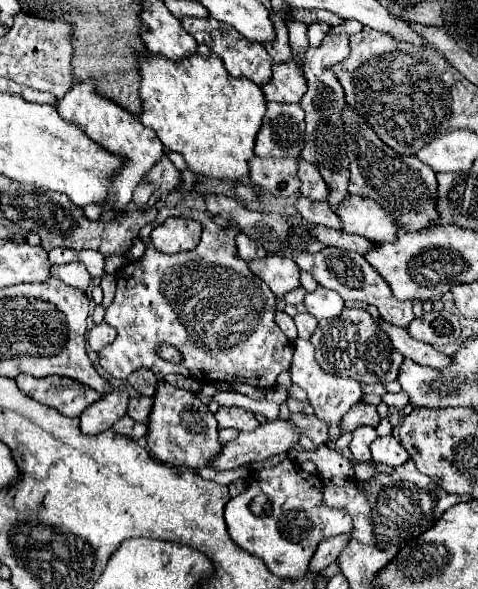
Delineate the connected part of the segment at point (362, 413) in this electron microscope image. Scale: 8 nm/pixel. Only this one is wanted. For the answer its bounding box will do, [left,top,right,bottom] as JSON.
[343,403,381,431]

